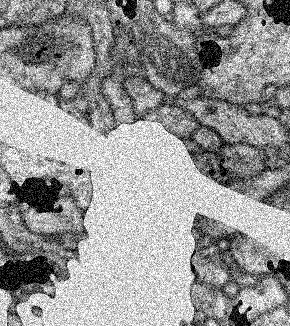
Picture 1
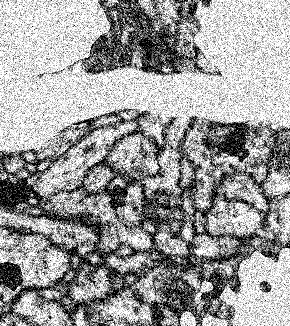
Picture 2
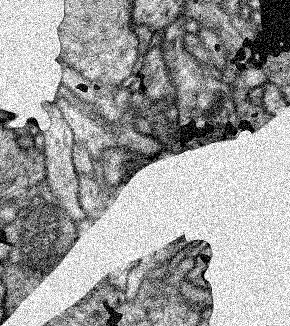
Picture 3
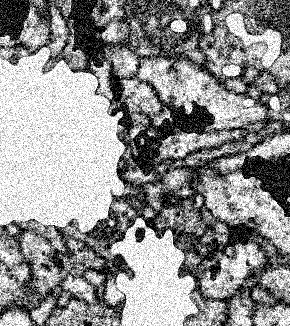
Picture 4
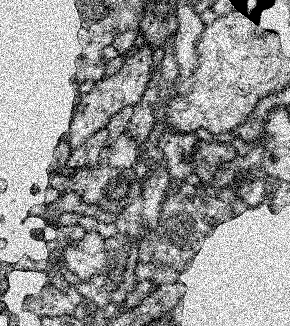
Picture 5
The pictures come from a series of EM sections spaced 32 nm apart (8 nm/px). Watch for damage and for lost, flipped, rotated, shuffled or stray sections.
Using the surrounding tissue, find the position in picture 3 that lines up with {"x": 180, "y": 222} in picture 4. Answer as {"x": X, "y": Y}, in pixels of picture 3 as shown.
{"x": 156, "y": 75}

